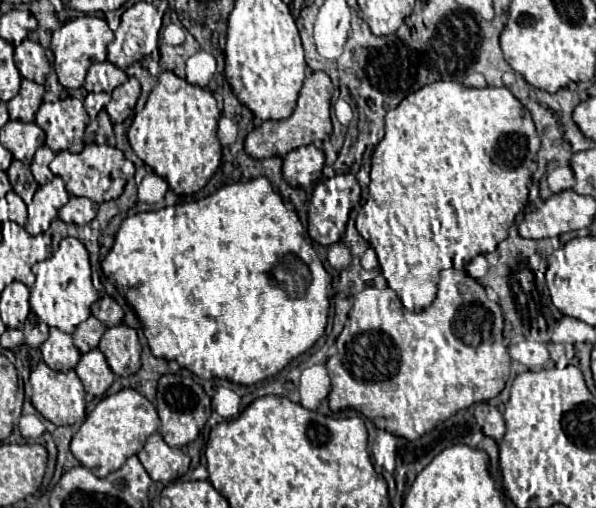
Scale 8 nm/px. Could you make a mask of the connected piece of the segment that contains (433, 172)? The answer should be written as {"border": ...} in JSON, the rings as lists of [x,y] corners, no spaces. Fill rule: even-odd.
{"border":[[[432,82],[420,88],[418,92],[408,94],[394,110],[386,114],[386,134],[378,142],[376,150],[372,154],[372,172],[370,172],[369,197],[358,213],[355,226],[359,234],[376,250],[382,276],[388,280],[388,286],[398,294],[404,308],[412,312],[420,312],[432,304],[436,298],[436,284],[440,270],[455,268],[464,269],[464,266],[478,254],[494,252],[496,246],[508,236],[508,228],[514,222],[514,216],[522,208],[522,192],[524,192],[524,206],[528,202],[528,184],[530,184],[530,164],[534,162],[534,154],[540,148],[540,138],[536,134],[534,122],[530,112],[518,102],[518,98],[506,88],[466,88],[458,82]]]}

